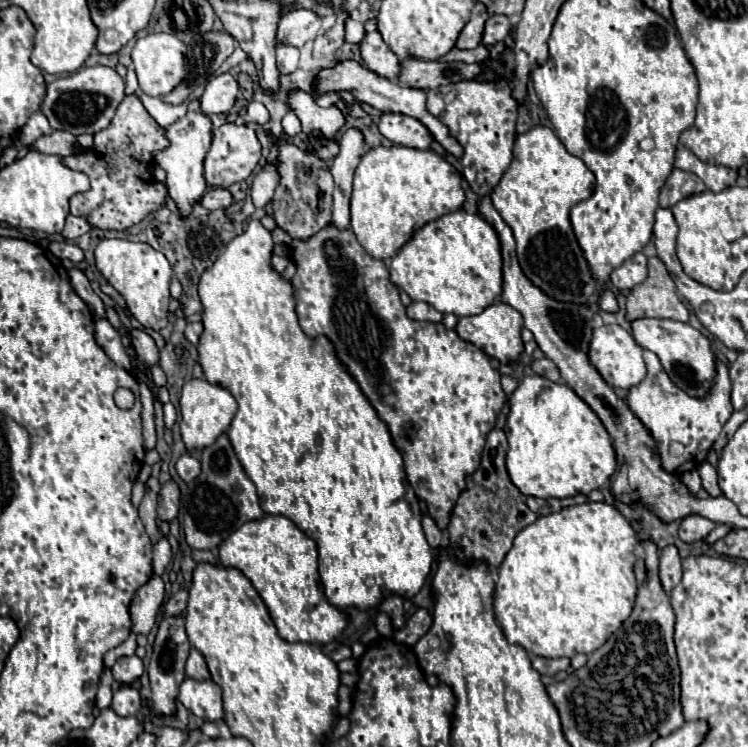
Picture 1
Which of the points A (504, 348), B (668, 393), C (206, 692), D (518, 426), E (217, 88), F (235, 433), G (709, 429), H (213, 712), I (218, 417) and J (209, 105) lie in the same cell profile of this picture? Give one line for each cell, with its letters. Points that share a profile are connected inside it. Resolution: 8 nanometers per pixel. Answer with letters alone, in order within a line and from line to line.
A
B G
C H
D
E J
F
I

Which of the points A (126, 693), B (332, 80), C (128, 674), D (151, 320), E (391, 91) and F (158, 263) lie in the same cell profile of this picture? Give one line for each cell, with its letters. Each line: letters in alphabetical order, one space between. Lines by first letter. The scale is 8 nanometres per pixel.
A
B E
C
D F

